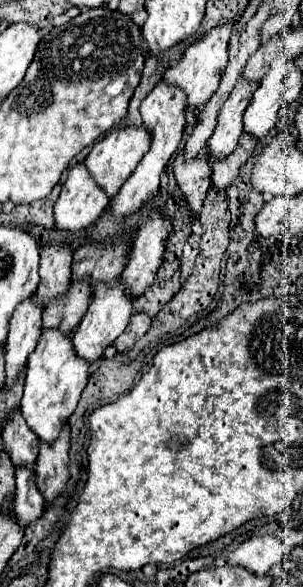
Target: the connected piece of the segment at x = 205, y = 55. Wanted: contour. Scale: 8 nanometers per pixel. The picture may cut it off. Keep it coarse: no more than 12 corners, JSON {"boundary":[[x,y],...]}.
{"boundary":[[231,25],[189,45],[163,75],[185,91],[187,113],[219,87],[229,61]]}

